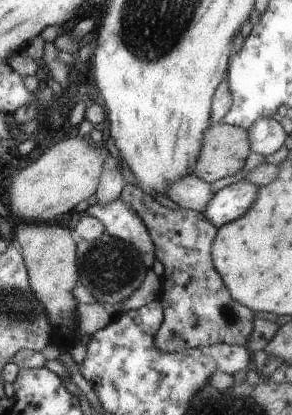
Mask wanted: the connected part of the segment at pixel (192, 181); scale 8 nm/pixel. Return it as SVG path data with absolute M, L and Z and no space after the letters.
M191 173L178 179L165 195L186 210L204 213L209 200L214 196L213 184Z

